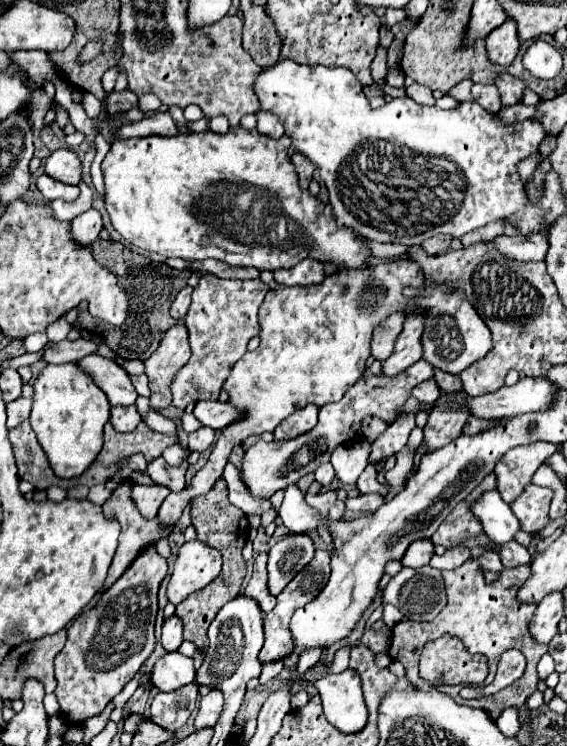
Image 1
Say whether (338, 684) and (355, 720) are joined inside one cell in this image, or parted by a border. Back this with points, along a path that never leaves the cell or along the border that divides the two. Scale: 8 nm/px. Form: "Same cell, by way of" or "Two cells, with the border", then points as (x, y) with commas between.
Same cell, by way of (341, 705)

